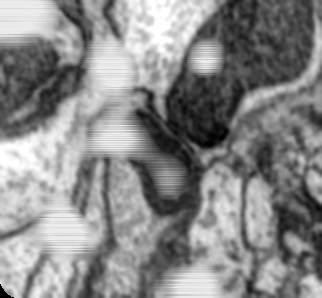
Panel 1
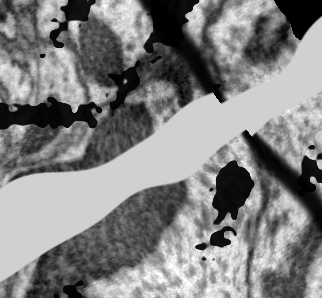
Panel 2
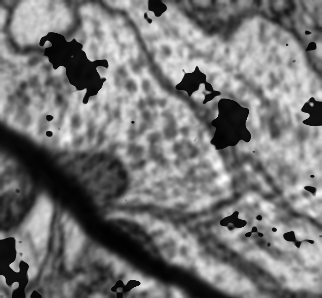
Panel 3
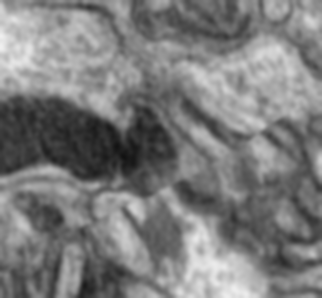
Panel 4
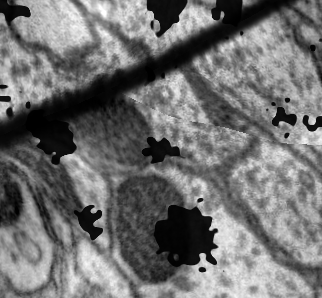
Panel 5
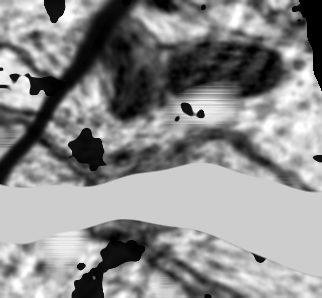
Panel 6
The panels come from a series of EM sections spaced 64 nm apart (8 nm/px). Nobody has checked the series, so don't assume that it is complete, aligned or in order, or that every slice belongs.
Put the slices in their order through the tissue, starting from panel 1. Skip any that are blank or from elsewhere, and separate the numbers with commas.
1, 4, 2, 3, 5, 6

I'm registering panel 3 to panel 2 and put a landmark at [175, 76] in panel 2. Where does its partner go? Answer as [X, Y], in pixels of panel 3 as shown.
[183, 187]

